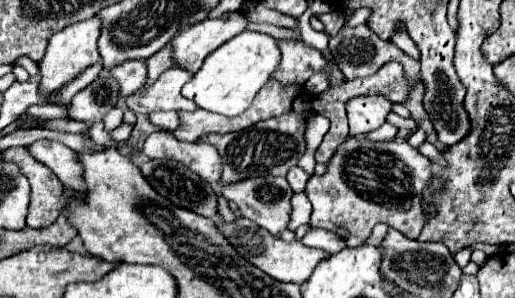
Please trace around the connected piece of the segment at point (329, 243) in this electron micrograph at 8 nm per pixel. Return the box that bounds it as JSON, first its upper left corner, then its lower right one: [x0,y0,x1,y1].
[301,228,345,254]

